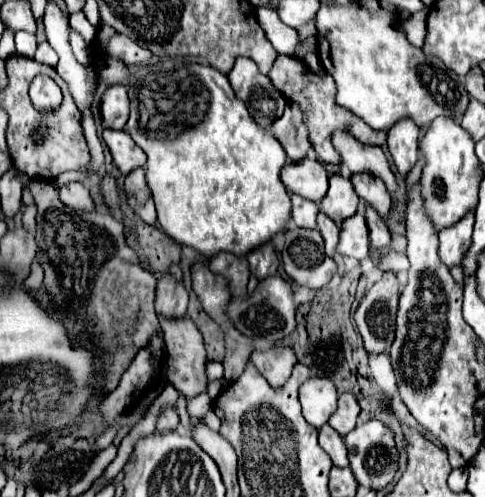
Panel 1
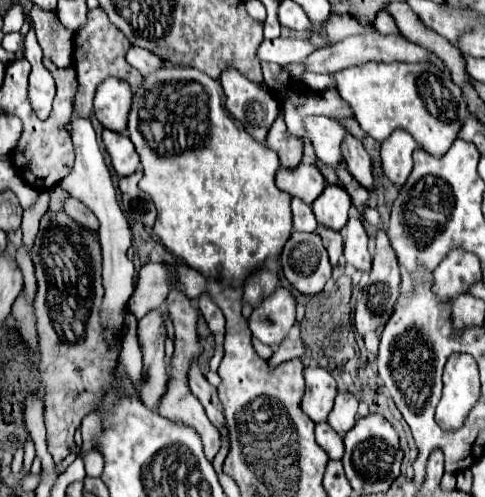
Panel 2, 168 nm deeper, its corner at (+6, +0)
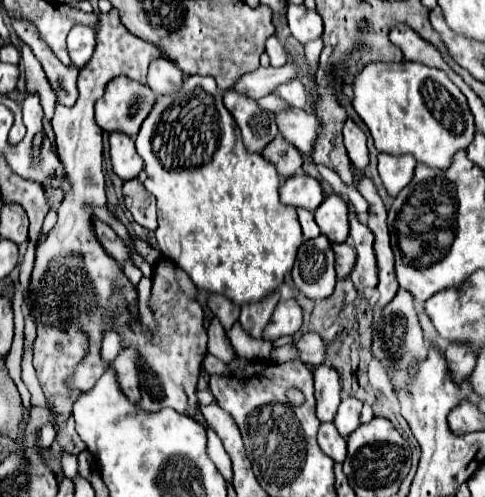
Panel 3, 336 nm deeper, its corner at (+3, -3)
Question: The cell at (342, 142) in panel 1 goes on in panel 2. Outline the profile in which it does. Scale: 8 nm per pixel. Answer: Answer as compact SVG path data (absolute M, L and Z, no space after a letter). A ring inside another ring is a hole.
M325 116L305 118L305 130L309 130L315 154L323 164L335 168L343 162L341 146L347 136L347 130L337 120Z

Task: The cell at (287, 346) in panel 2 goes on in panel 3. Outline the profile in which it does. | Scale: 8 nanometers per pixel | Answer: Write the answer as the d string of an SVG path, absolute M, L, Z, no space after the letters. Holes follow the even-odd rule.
M310 331L310 333L304 333L300 337L300 341L296 341L296 347L300 351L300 359L310 365L310 367L316 367L324 361L326 357L326 347L324 347L324 341L318 333Z

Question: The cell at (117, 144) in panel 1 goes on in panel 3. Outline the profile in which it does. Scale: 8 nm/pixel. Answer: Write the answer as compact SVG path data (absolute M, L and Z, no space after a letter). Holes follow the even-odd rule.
M124 133L110 135L110 159L114 173L124 181L136 177L142 171L142 159L134 149L134 139Z

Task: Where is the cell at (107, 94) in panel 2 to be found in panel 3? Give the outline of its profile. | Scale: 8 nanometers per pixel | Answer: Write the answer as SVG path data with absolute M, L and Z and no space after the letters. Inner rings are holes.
M120 75L106 85L104 95L96 101L96 121L106 133L120 131L120 133L134 137L134 135L138 135L142 121L150 115L154 101L156 101L156 95L152 93L152 89L148 89L148 85L142 85L138 81L132 81L124 75Z

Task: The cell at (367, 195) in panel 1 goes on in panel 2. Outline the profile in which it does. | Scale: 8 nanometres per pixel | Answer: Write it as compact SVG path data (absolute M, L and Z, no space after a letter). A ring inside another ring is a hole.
M349 134L349 138L345 138L345 162L347 162L347 170L349 174L369 192L373 190L373 168L371 168L371 160L369 154L365 152L363 144L353 138Z

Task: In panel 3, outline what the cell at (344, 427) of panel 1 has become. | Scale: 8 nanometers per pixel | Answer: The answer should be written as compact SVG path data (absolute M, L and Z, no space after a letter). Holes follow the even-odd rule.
M344 397L338 413L334 417L334 425L340 431L340 435L346 439L358 425L360 425L360 409L362 409L362 401L354 399L354 397Z

